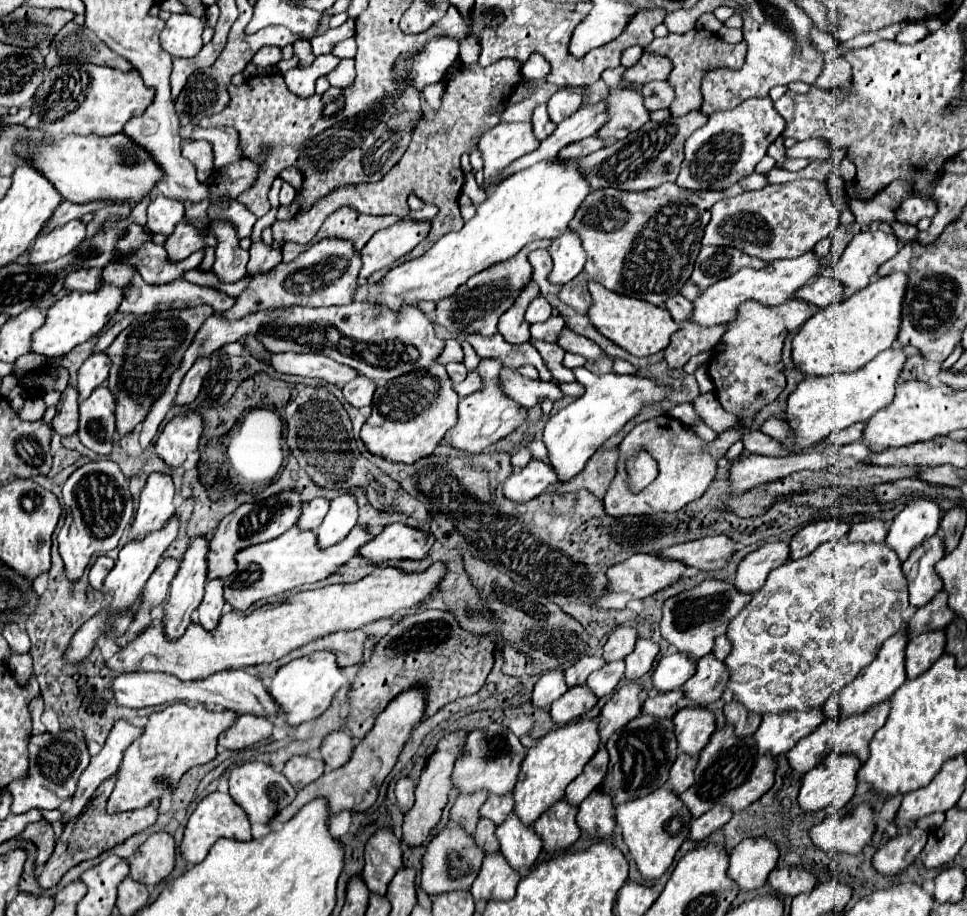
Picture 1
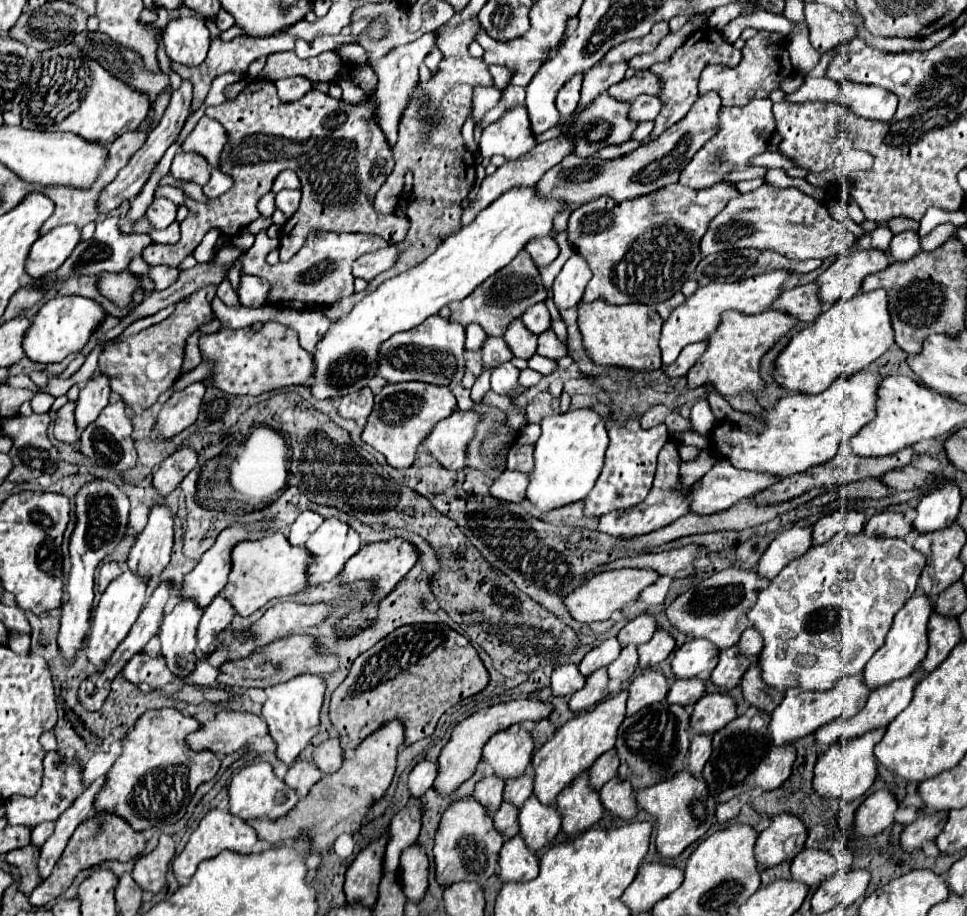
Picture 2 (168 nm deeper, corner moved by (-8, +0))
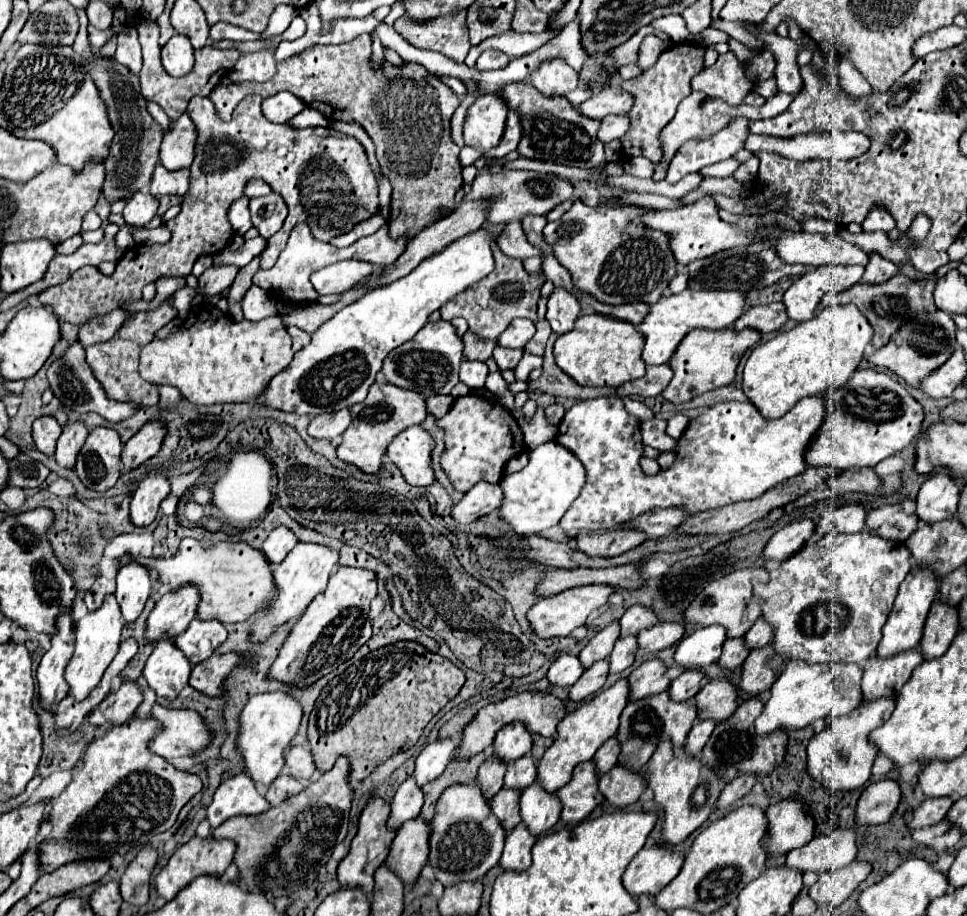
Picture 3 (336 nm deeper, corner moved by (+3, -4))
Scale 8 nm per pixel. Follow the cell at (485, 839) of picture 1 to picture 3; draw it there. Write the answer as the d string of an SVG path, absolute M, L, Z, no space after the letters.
M499 790L499 794L491 800L491 812L497 816L497 820L503 824L503 828L509 832L519 822L519 792L517 790Z

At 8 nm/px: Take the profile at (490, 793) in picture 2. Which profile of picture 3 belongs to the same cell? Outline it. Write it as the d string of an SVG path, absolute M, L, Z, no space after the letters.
M497 758L481 764L479 774L477 774L477 784L481 786L481 792L485 794L487 800L491 800L503 788L505 770L507 770L507 766Z

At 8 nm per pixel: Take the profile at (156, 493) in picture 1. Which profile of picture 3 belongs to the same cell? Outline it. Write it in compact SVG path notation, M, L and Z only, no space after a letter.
M131 560L127 562L127 566L121 566L117 570L115 598L121 606L125 622L133 622L141 614L149 590L151 590L149 570L141 566L137 560Z

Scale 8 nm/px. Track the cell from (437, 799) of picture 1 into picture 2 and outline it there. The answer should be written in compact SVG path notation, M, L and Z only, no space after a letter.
M510 700L510 702L504 702L504 704L494 704L490 708L484 708L484 710L478 710L474 712L472 716L468 716L466 720L462 720L454 732L452 732L452 738L450 742L444 746L438 762L440 762L440 772L436 776L436 782L434 782L434 788L438 788L440 794L450 794L454 792L464 780L468 780L474 772L476 772L476 766L478 762L482 760L482 748L484 744L490 740L490 736L494 736L496 732L500 730L506 730L508 726L512 724L522 724L526 720L530 722L538 722L538 720L544 720L548 718L550 714L554 712L554 706L550 702L542 702L542 700Z

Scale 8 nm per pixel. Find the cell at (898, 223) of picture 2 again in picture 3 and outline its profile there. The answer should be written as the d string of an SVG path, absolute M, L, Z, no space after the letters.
M875 208L869 212L869 216L865 218L865 222L861 224L865 232L877 232L877 230L893 230L895 228L895 220L889 212L885 212L883 208Z

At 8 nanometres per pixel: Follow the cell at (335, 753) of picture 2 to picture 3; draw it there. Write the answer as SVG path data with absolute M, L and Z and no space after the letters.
M291 746L285 752L285 764L291 770L291 776L295 776L297 780L309 780L315 772L315 762L311 758L311 750L303 748L303 746Z

